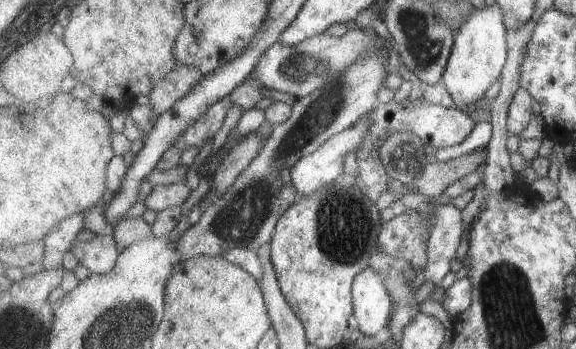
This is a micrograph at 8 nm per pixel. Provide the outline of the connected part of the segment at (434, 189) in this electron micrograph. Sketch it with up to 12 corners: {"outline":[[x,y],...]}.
{"outline":[[488,147],[432,161],[407,185],[437,197],[487,163]]}

